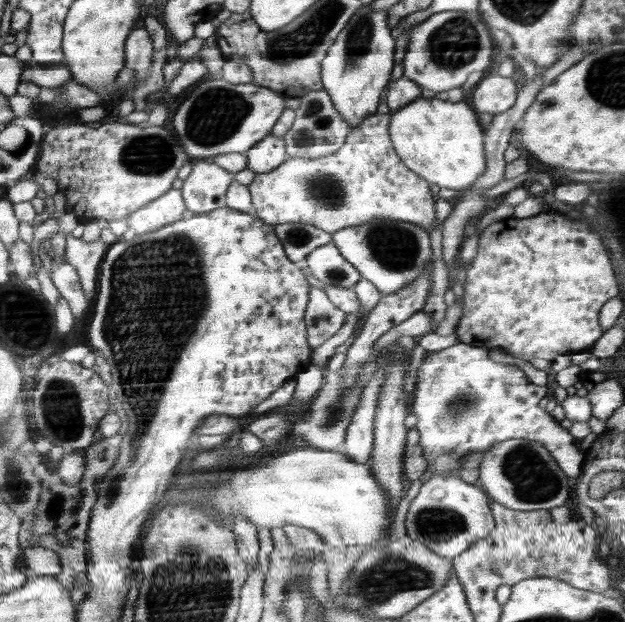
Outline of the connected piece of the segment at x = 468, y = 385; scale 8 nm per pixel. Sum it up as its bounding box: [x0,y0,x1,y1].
[410,342,583,477]

